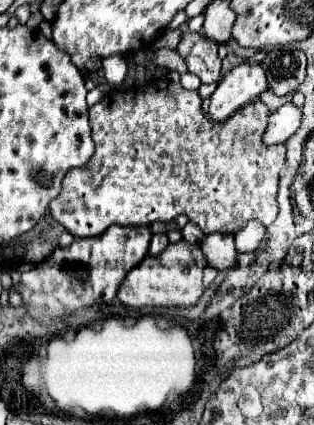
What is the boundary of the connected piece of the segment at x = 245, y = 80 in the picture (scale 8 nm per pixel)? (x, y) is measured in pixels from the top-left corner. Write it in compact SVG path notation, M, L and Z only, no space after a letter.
M241 62L219 80L217 90L211 94L209 116L215 122L223 122L227 116L231 116L231 112L253 102L265 90L267 78L263 68L259 64Z

